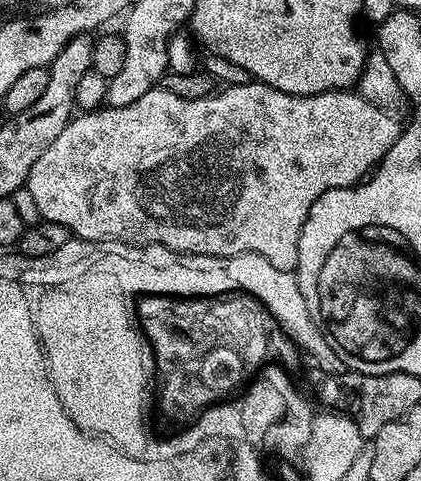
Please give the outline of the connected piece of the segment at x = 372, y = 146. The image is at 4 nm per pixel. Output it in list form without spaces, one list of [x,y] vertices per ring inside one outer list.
[[[252,79],[246,85],[231,85],[204,99],[180,99],[180,95],[172,95],[167,89],[155,87],[140,95],[136,103],[128,103],[128,107],[103,107],[75,116],[64,127],[64,131],[56,135],[56,143],[52,143],[52,147],[48,147],[48,151],[44,151],[40,159],[36,159],[25,188],[32,191],[32,199],[36,202],[36,207],[40,207],[43,221],[66,226],[80,241],[163,245],[177,253],[195,253],[209,257],[235,257],[255,253],[268,259],[272,267],[280,267],[280,271],[294,271],[298,267],[300,231],[308,219],[308,211],[312,211],[312,203],[316,203],[316,199],[320,199],[320,195],[324,195],[329,189],[348,189],[351,185],[359,184],[360,179],[365,178],[381,162],[403,130],[397,119],[390,116],[394,115],[385,109],[377,109],[354,91],[327,91],[301,97]]]

